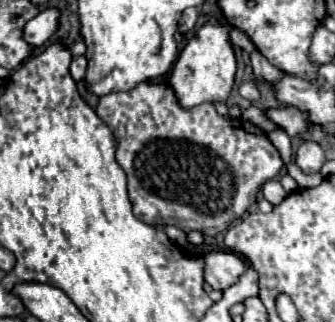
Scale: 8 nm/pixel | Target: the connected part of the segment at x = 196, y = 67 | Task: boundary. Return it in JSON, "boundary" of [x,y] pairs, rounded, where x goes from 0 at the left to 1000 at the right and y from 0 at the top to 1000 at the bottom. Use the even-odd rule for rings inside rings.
{"boundary":[[[624,59],[600,78],[582,115],[552,140],[528,196],[510,214],[510,270],[522,276],[534,320],[546,332],[582,332],[588,320],[672,314],[696,276],[696,245],[707,220],[696,134],[690,134],[690,78],[672,59]]]}

